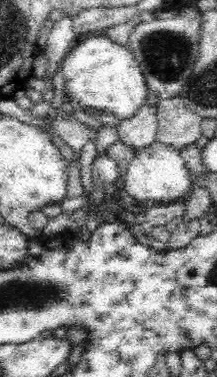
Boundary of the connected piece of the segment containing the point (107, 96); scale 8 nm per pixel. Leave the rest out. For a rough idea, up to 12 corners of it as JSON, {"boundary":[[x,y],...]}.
{"boundary":[[105,35],[61,62],[77,105],[125,120],[146,104],[133,53]]}

